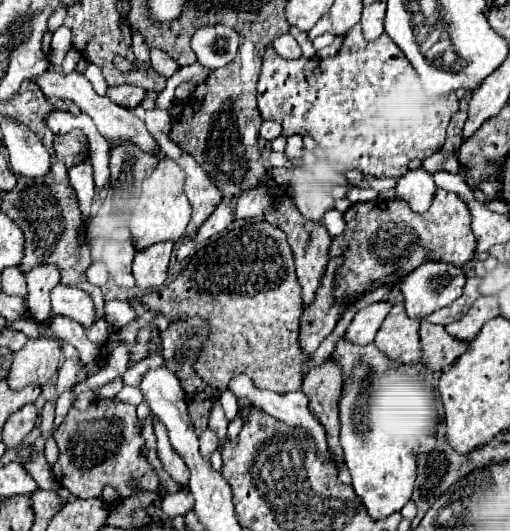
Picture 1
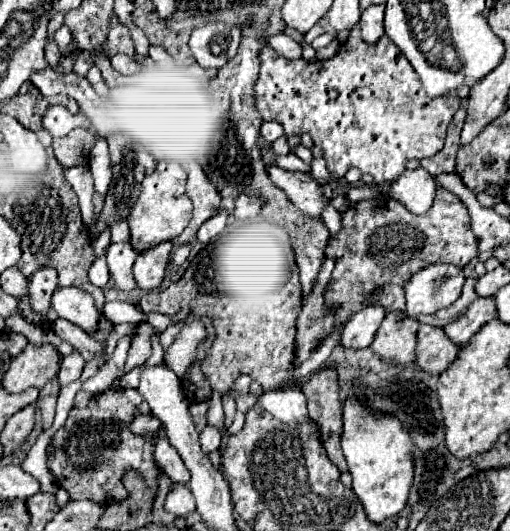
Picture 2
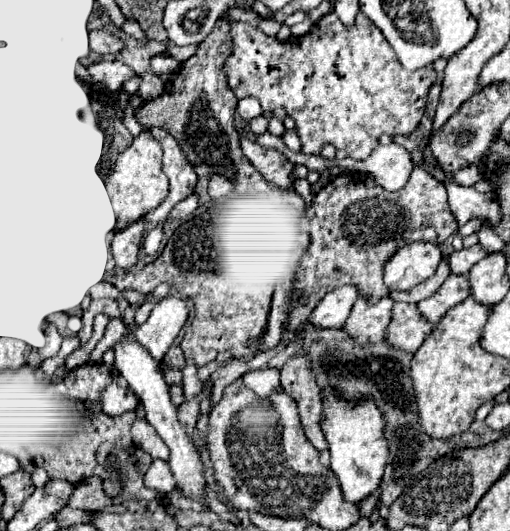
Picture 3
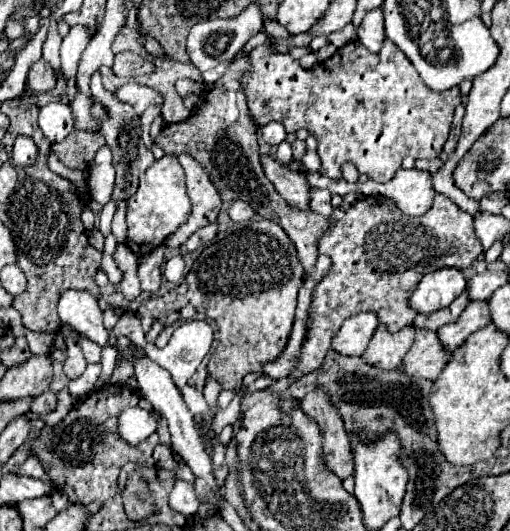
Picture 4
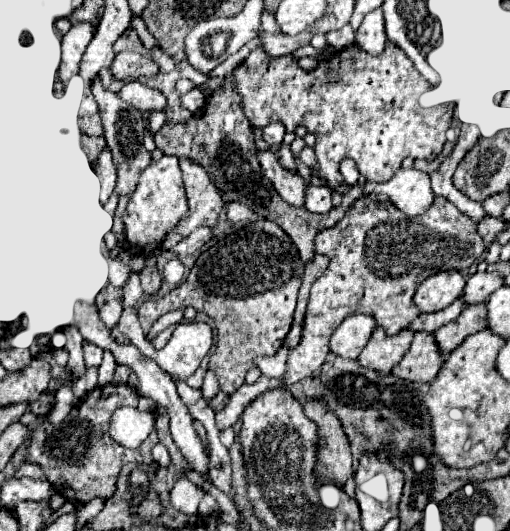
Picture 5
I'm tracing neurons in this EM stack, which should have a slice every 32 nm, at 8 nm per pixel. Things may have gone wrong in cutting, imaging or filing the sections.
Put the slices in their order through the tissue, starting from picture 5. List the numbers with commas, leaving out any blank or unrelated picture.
5, 4, 3, 2, 1

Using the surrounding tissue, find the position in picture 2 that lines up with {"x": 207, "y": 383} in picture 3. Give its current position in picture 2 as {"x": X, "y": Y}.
{"x": 230, "y": 406}

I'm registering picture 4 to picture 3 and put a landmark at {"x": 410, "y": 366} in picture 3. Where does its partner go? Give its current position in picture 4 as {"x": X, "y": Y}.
{"x": 433, "y": 390}

